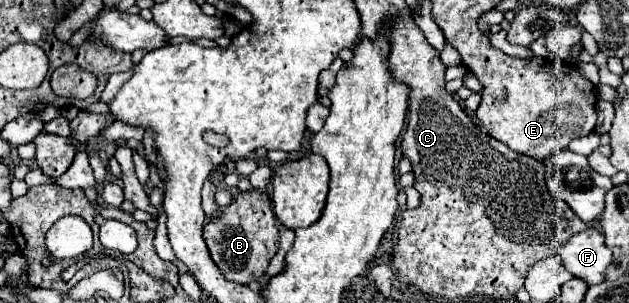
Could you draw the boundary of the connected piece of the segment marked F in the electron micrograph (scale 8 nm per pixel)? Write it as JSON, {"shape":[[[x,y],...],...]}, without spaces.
{"shape":[[[588,228],[580,234],[574,234],[560,254],[566,262],[566,270],[572,276],[584,280],[588,286],[606,280],[606,270],[612,262],[612,254],[604,244],[600,230]]]}

